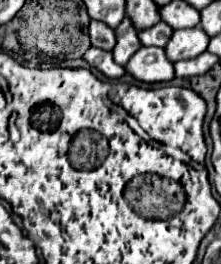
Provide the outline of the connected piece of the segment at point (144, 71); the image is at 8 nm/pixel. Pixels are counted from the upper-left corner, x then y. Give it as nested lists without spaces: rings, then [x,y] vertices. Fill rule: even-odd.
[[[142,46],[132,60],[126,64],[126,72],[130,72],[136,80],[144,82],[166,82],[174,78],[174,64],[164,54],[164,48]],[[146,56],[156,56],[154,62],[146,62]]]

